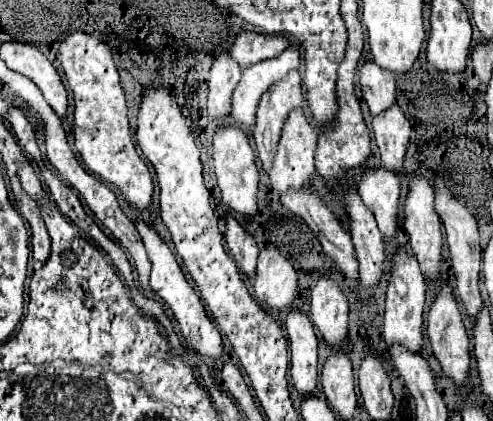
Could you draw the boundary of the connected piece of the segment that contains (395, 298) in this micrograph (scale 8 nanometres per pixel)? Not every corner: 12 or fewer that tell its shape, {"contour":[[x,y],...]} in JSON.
{"contour":[[404,248],[392,256],[384,338],[422,346],[424,276]]}

